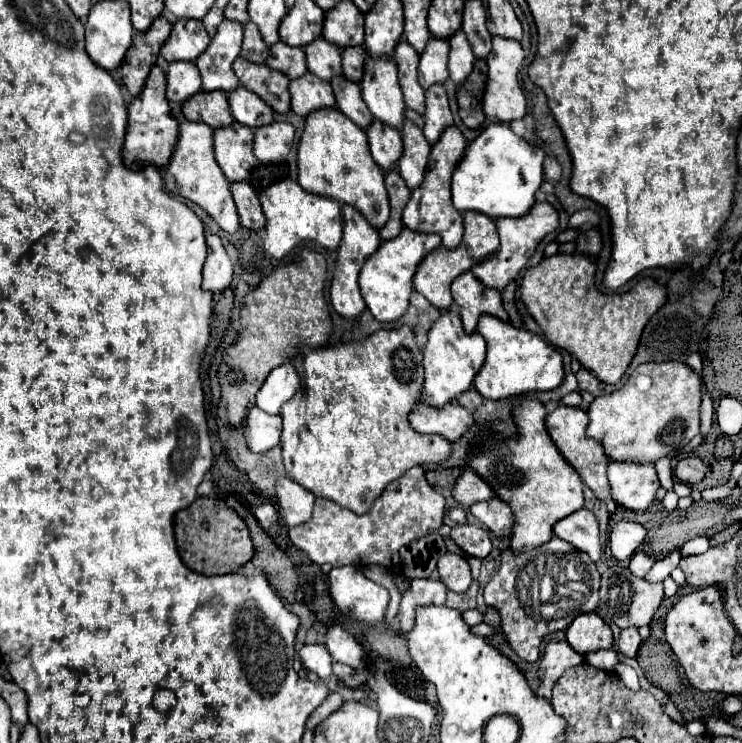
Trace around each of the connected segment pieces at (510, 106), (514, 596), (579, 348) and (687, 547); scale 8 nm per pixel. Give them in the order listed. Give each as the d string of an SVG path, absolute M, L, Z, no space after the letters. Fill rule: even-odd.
M493 36L493 50L487 58L487 86L485 86L485 96L483 96L483 110L485 116L499 122L499 124L509 124L513 120L523 120L527 114L527 100L523 96L523 90L519 86L517 74L523 64L523 50L521 44L515 40L505 40L499 36Z
M553 538L549 544L543 544L531 552L525 552L521 556L513 556L511 550L503 550L503 562L493 580L485 586L485 602L487 606L493 606L501 614L501 626L503 634L517 652L519 658L525 662L537 662L541 656L541 642L547 634L557 630L567 630L569 624L581 616L595 612L599 604L599 580L601 574L597 572L591 558L575 550L571 544L563 542L561 538ZM545 576L551 576L553 592L549 600L545 602L541 598L541 582ZM549 602L557 604L557 614L549 616L547 606Z
M555 254L555 256L543 258L537 266L525 272L521 282L521 300L525 302L529 314L541 326L543 336L549 344L559 346L569 354L573 354L581 362L581 366L601 382L617 384L637 352L637 344L645 324L665 304L667 288L655 282L653 278L645 277L628 292L607 296L607 294L601 294L595 286L595 270L597 270L597 264L587 254Z
M697 536L693 540L689 540L687 544L681 546L681 554L689 556L689 554L701 554L709 548L709 538L707 536Z

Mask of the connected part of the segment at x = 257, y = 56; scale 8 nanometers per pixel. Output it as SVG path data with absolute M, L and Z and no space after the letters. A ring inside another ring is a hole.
M253 22L245 24L245 36L243 36L243 48L241 48L241 58L253 62L253 64L265 64L269 56L269 48L263 42L257 26Z

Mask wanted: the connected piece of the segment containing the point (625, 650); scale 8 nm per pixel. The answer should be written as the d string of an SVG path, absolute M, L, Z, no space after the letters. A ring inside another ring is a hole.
M625 628L625 630L621 630L619 642L617 642L617 650L623 656L635 658L637 656L637 650L639 650L639 644L641 644L641 636L639 636L637 628Z

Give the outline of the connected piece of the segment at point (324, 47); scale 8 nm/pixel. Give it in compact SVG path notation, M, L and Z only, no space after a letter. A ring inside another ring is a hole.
M323 38L309 44L305 48L305 56L307 56L309 72L313 72L317 78L325 82L331 82L333 76L339 76L343 72L341 70L341 62L343 62L341 52Z

